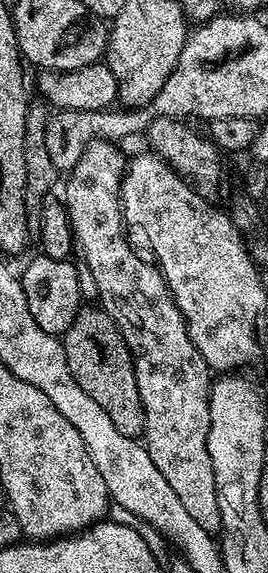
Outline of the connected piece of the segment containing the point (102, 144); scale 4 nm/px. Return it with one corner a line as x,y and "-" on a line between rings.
95,139
86,147
79,163
68,170
69,182
63,192
65,210
71,219
76,252
80,260
87,263
95,278
95,287
99,287
97,301
100,308
105,309
111,319
115,319
129,353
133,356
139,399
143,399
145,408
145,450
151,455
151,463
159,467
163,479
167,479
167,484
174,489
175,495
179,495
184,509
200,527
213,535
221,528
221,516
215,491
215,471
211,455
207,455
211,370
203,355
199,355
195,343
191,343
191,335
175,299
169,294
165,276
152,260
144,261
137,254
140,252
134,248
125,232
125,218
121,215
121,184
125,178
127,157
117,149
120,148
114,142
104,139

